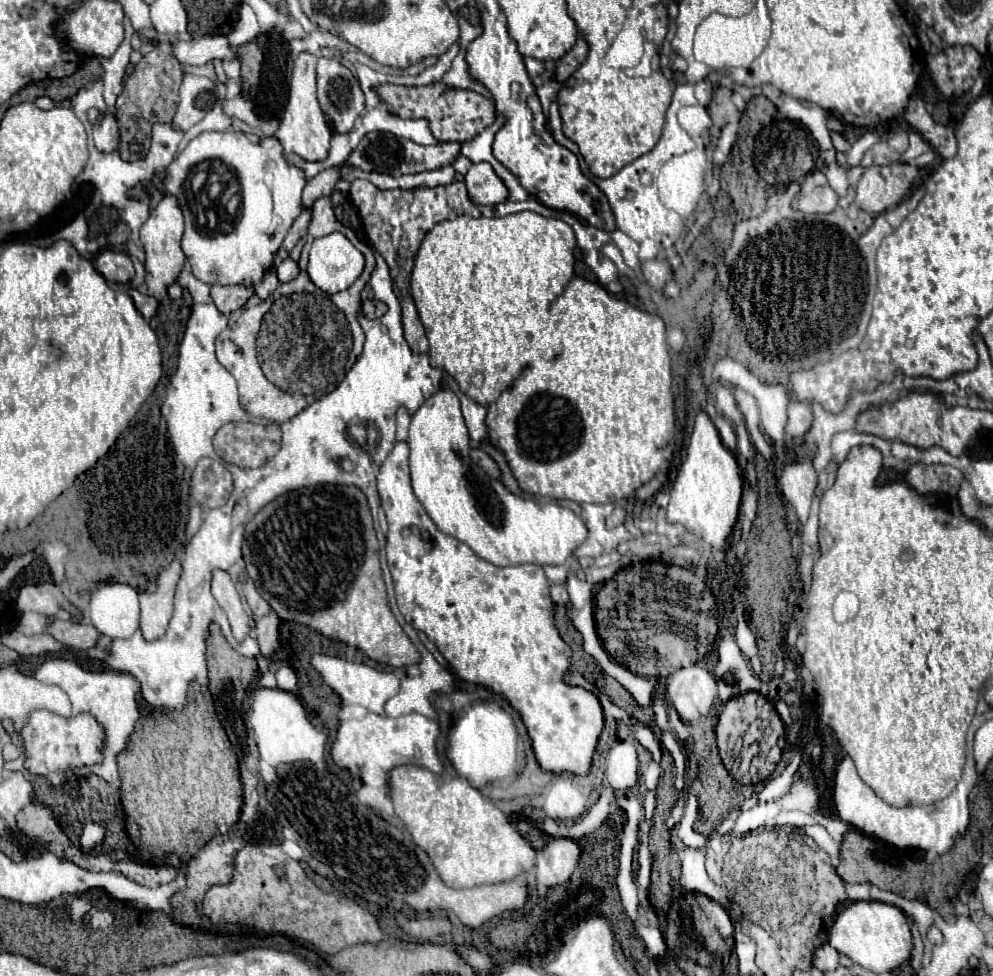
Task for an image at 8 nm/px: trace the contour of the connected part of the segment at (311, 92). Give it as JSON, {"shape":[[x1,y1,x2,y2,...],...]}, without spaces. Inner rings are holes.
{"shape":[[301,54,295,60,291,88,289,88,289,102,287,102,281,126,275,132,275,138,281,142,285,154,297,154,299,158,303,158,307,162,325,160,329,154,329,140,331,140,331,130,325,122,325,116,323,116,321,106,315,96,315,88,317,88,315,86,315,68,317,68,317,58,311,54]]}

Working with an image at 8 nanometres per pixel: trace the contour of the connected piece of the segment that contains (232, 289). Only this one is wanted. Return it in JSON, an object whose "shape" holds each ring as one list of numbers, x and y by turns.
{"shape":[[215,284,211,288,213,302,221,314,231,314,233,310,239,310,245,306,245,302,253,296,253,288,245,284,235,284,235,286,219,286]]}

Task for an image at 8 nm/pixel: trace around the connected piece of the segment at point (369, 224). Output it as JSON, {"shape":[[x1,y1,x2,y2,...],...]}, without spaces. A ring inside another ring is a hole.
{"shape":[[353,180,351,188,347,192,347,198,357,208,361,222,365,226,367,238,373,244,373,248,387,260,393,272,393,284,399,294,401,306,403,306,403,328,405,328,405,340,409,342,411,350,415,354,423,354,429,350,429,342,425,336,425,328,419,320,419,314,415,310,411,290,409,290,409,276,411,268,415,264,417,250,425,238,427,232,433,230,433,226,441,220,453,220,465,212,479,218,481,212,477,204,471,202,465,182,453,182,449,186,437,186,437,188,413,188,413,190,379,190,369,180],[399,234,399,244,395,246,395,236]]}

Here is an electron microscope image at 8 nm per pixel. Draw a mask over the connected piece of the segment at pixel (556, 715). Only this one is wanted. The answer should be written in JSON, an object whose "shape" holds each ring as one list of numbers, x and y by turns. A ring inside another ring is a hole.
{"shape":[[397,442,387,460,381,464,381,472,377,476,381,506,389,522,387,562,395,582,397,606,403,618,407,618,415,630,427,634,427,638,439,648,439,652,463,680,487,686,495,694,507,698,507,702,521,714,533,742,533,752,543,770,571,772,581,776,587,774,595,754,597,738,603,730,603,710,595,694,563,682,563,674,569,668,567,644,559,638,559,632,553,624,553,600,549,596,549,582,543,574,543,568,537,564,499,568,475,556,467,544,437,530,411,490,407,458,407,442]]}

